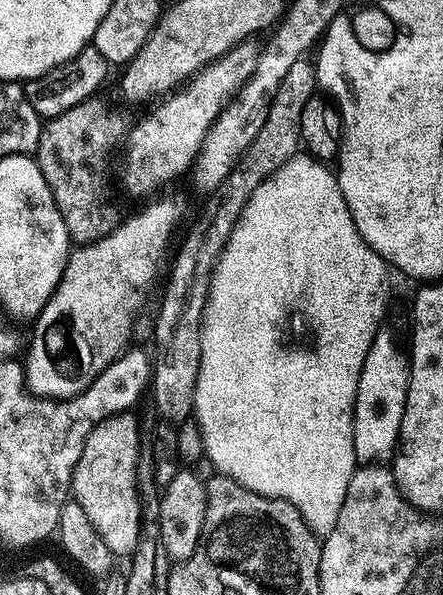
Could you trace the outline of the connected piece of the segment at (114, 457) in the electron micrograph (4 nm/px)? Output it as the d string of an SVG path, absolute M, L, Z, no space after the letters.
M131 412L118 413L101 420L101 424L89 432L81 460L77 460L71 477L70 497L85 508L85 516L89 516L93 528L97 528L101 540L105 540L115 556L135 553L141 529L141 503L135 484L141 449L141 422L133 415Z

